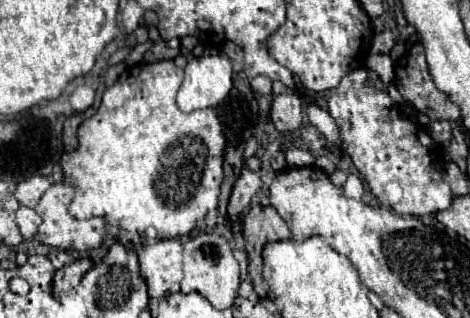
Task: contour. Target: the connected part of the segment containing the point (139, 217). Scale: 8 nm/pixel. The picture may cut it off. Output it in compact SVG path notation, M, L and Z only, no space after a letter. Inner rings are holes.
M156 61L156 63L148 63L148 65L130 67L124 73L124 77L120 77L112 87L108 87L104 91L98 111L90 119L82 121L82 125L78 127L78 149L60 159L60 165L64 169L64 183L74 187L74 199L72 199L68 211L76 219L104 217L106 223L112 227L134 231L134 233L146 235L150 239L176 239L176 237L188 235L196 227L198 219L204 219L208 211L218 207L218 195L220 195L220 185L222 185L222 161L224 161L224 149L226 149L226 133L224 133L222 123L220 123L218 115L214 113L214 109L202 109L202 111L192 111L192 113L182 113L178 109L176 93L180 89L180 83L182 83L182 73L174 65L174 61ZM200 139L206 145L208 155L200 155Z

